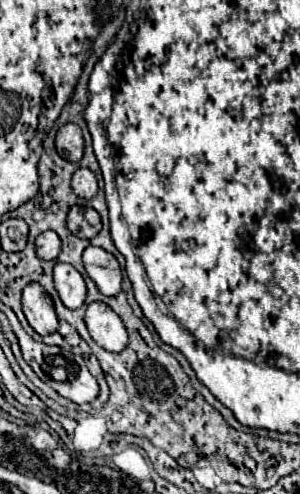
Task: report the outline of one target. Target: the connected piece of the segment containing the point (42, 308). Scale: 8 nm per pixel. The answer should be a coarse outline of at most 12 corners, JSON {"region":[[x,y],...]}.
{"region":[[40,283],[22,291],[22,309],[38,335],[58,329],[52,299]]}

